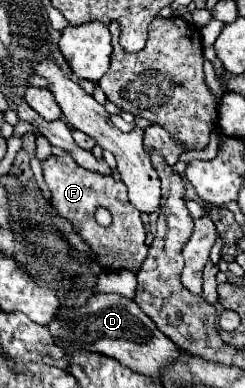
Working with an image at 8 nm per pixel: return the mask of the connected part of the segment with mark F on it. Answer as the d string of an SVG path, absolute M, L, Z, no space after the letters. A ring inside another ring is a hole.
M50 155L42 161L44 181L52 193L52 207L64 219L68 219L74 231L88 243L94 261L98 261L104 269L126 269L132 273L140 271L148 255L148 247L144 243L146 231L140 219L140 211L130 203L126 187L122 181L114 181L112 175L100 175L96 171L88 171L80 167L70 155ZM98 205L104 205L112 211L112 225L100 227L94 219L94 211Z

